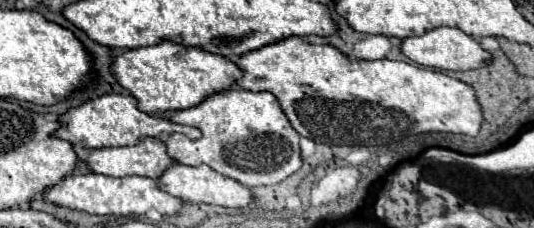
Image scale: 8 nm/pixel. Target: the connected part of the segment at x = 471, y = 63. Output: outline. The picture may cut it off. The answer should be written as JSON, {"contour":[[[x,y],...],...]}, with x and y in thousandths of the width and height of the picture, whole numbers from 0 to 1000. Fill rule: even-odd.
{"contour":[[[816,118],[798,136],[794,154],[764,162],[753,180],[749,215],[768,268],[824,311],[876,311],[876,303],[895,303],[918,268],[918,232],[906,224],[891,171],[850,118]]]}

